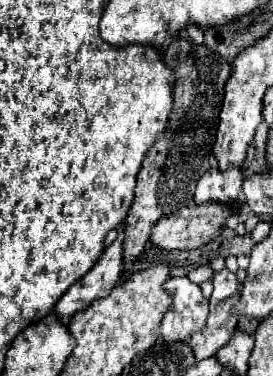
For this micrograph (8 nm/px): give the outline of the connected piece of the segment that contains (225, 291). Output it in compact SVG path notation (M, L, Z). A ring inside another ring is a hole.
M230 270L216 272L212 276L212 284L214 284L214 292L212 292L212 298L210 298L210 310L214 310L228 296L240 292L240 282L238 282L236 274L232 274Z

